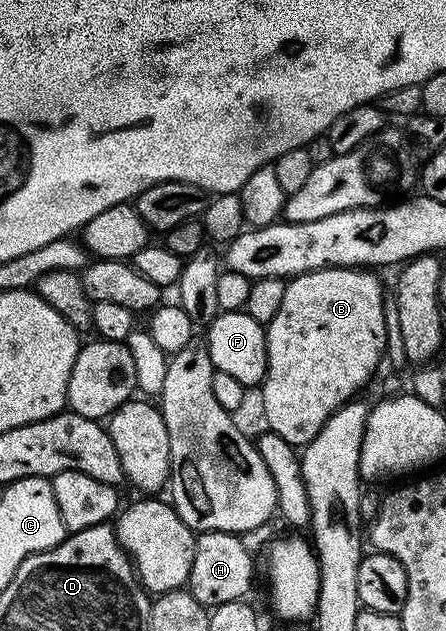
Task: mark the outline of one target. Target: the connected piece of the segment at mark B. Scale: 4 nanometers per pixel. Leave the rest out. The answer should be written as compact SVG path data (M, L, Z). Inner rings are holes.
M317 269L286 281L280 311L276 311L276 319L265 326L268 363L260 392L269 432L280 435L280 439L290 445L305 447L330 416L361 394L358 392L369 383L378 364L383 364L386 351L384 291L381 288L379 278L362 269Z

